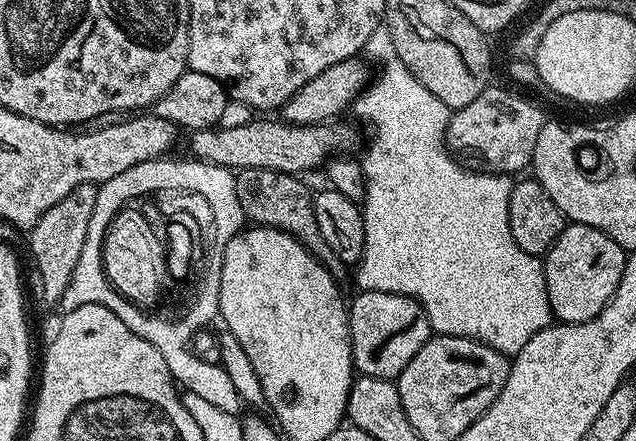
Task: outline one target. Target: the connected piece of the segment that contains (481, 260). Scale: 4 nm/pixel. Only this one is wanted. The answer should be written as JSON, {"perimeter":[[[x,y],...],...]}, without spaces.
{"perimeter":[[[380,25],[368,37],[365,58],[371,64],[379,63],[382,72],[378,76],[373,76],[372,82],[367,86],[354,101],[353,114],[358,114],[368,126],[374,130],[374,136],[370,139],[370,144],[365,147],[360,155],[360,162],[364,169],[366,178],[366,198],[362,200],[362,220],[364,221],[364,253],[360,256],[356,264],[358,270],[358,287],[363,291],[383,291],[384,293],[400,293],[412,297],[426,311],[426,316],[430,322],[430,329],[434,335],[455,335],[456,337],[468,337],[469,339],[479,339],[481,343],[487,343],[492,349],[496,349],[501,355],[513,357],[532,341],[536,333],[540,333],[545,327],[551,326],[552,316],[550,314],[550,302],[546,292],[546,268],[543,260],[537,255],[524,253],[520,245],[512,237],[512,225],[508,217],[508,205],[510,204],[510,188],[512,186],[511,176],[497,173],[487,173],[482,169],[469,171],[451,152],[448,150],[444,140],[446,130],[450,124],[451,108],[440,101],[440,97],[435,97],[433,93],[428,93],[420,81],[405,67],[396,53],[396,45],[392,45],[390,31],[385,25]]]}

